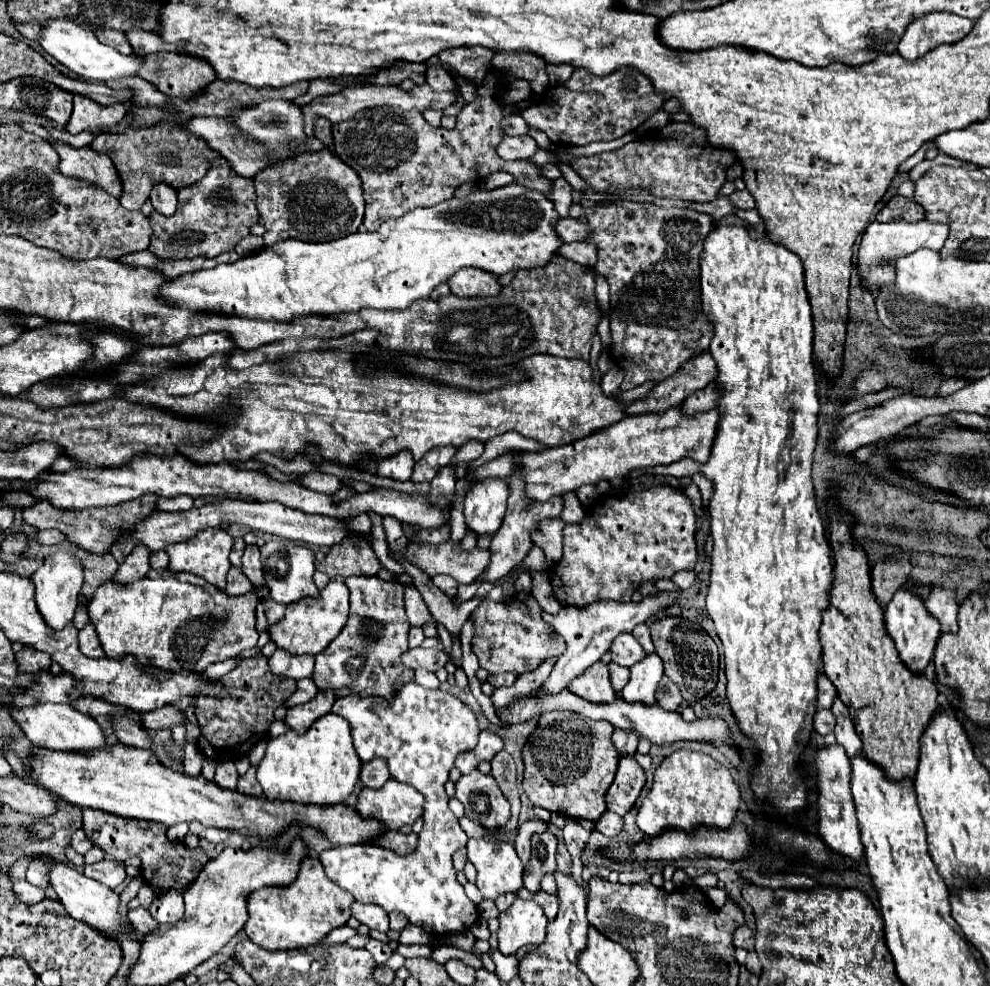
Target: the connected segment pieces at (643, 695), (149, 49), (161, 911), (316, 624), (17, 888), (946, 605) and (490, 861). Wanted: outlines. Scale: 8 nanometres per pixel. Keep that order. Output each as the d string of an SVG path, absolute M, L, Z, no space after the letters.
M652 653L630 669L630 681L622 689L624 701L654 705L660 679L662 679L662 659L656 653Z
M134 29L134 31L126 33L126 39L130 39L134 53L142 53L142 55L144 53L158 53L158 51L174 51L174 49L178 49L182 45L182 43L168 45L168 43L160 41L158 35L150 33L150 31L142 31L142 29L140 31Z
M162 891L156 895L150 913L154 915L154 919L162 925L174 925L178 919L184 917L184 909L182 909L182 893L178 891Z
M342 577L332 579L320 591L320 597L316 597L316 599L308 597L308 599L300 599L296 603L290 603L286 607L284 617L278 623L268 627L270 641L276 643L278 649L292 653L292 655L304 655L304 653L318 655L342 631L342 625L346 625L346 621L348 621L348 597L350 597L350 591L344 585Z
M14 881L14 893L24 903L38 903L44 899L44 891L36 889L28 881Z
M948 585L940 589L938 587L932 589L924 605L930 611L930 615L940 621L940 633L958 633L958 623L956 623L958 605L954 597L954 589L948 589Z
M468 841L468 859L476 867L476 887L486 899L496 899L504 893L516 893L522 889L522 861L518 859L514 845L506 841Z

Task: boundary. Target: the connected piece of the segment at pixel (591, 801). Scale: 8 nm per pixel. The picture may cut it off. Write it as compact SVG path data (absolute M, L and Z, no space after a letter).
M550 711L540 717L536 731L524 745L524 781L528 799L552 813L598 821L606 811L604 795L614 781L618 767L618 751L610 737L614 727L606 721L592 721L572 711Z

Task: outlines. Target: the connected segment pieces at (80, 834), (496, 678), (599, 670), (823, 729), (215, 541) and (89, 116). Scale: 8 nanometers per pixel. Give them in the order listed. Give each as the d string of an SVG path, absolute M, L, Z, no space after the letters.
M78 829L74 835L72 835L72 841L70 841L70 845L74 847L74 851L76 853L86 853L90 847L92 847L92 843L90 843L90 839L86 837L86 833L82 831L82 829Z
M500 673L500 675L488 675L486 681L492 687L510 687L516 679L518 679L518 675L514 675L514 673Z
M600 661L586 669L580 677L576 677L570 683L570 691L592 703L610 703L614 701L614 697L618 697L618 693L610 685L608 667Z
M828 709L816 711L816 715L814 715L814 729L816 729L816 733L826 735L826 733L830 733L834 729L834 725L836 725L836 719L834 719L834 715Z
M204 529L188 541L166 547L170 557L168 569L174 573L194 573L210 585L222 589L226 587L226 573L230 569L230 551L232 537L224 529Z
M74 95L74 111L66 125L66 131L76 135L82 129L96 131L100 127L112 127L124 119L124 113L126 113L126 105L122 103L102 107L84 95Z

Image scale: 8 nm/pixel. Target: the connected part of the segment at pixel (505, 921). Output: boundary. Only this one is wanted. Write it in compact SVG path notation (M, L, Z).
M516 899L508 911L500 913L498 921L498 951L504 955L514 955L526 945L544 943L548 919L534 901Z

